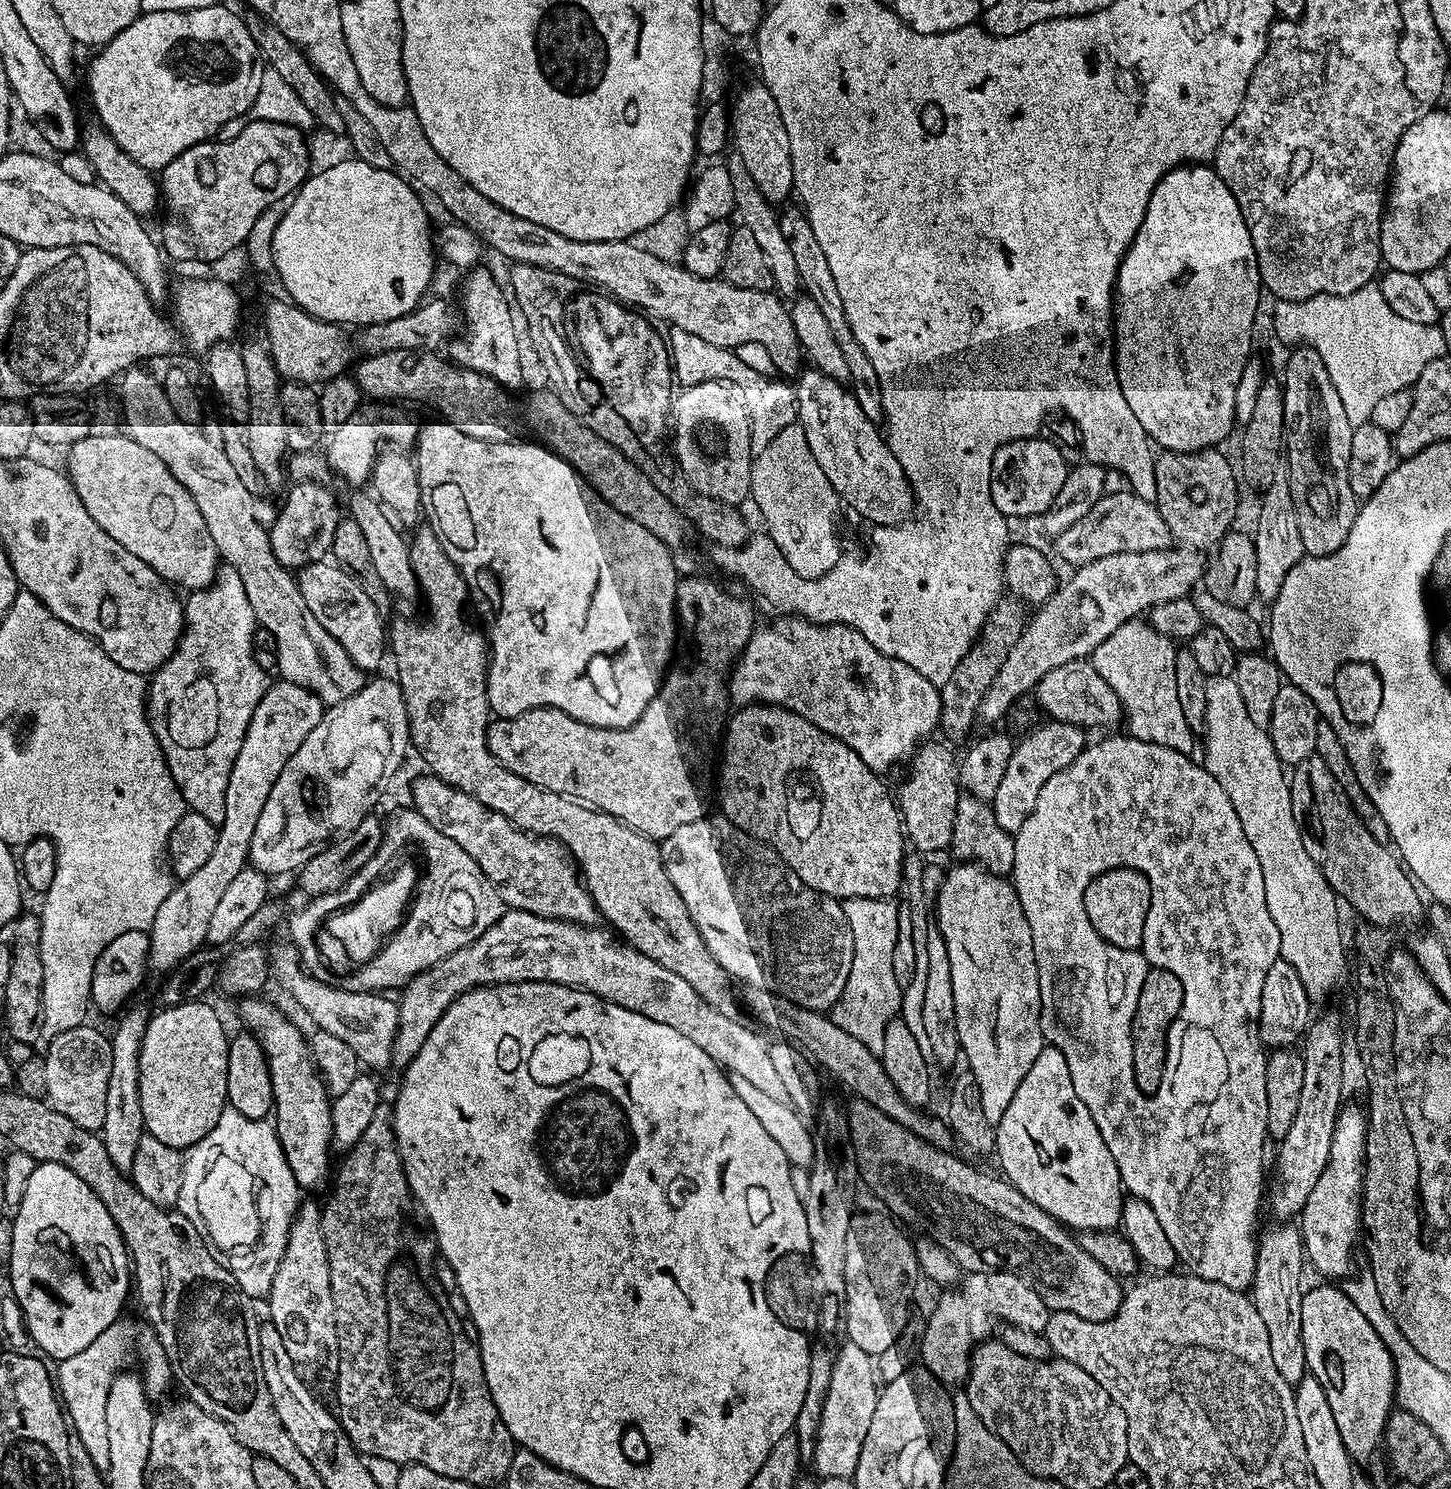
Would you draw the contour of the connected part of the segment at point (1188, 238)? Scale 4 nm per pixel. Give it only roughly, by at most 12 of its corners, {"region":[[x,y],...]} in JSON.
{"region":[[1170,169],[1122,258],[1118,382],[1220,446],[1262,285],[1230,186]]}

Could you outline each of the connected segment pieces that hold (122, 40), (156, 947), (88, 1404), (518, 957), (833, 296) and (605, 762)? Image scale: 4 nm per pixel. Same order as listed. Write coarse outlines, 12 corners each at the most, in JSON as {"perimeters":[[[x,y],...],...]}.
{"perimeters":[[[144,12],[88,68],[95,119],[159,173],[247,116],[243,15]],[[277,679],[242,738],[203,866],[148,932],[151,971],[205,947],[262,806],[326,706]],[[111,1324],[54,1372],[71,1431],[110,1466],[107,1394],[136,1332]],[[508,908],[402,989],[407,1066],[459,996],[551,982],[786,1101],[769,1041],[600,926]],[[803,207],[779,213],[803,295],[818,304],[849,367],[850,390],[879,421],[880,383],[858,346],[834,273]],[[676,586],[667,669],[628,728],[557,708],[489,723],[526,782],[657,842],[710,812],[746,597]]]}

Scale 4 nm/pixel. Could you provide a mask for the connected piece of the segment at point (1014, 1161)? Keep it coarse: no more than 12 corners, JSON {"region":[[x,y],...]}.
{"region":[[1062,1050],[995,1125],[1003,1179],[1077,1233],[1126,1192]]}

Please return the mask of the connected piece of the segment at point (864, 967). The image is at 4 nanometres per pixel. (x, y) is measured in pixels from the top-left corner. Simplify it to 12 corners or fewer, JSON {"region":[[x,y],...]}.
{"region":[[848,899],[854,938],[830,1015],[881,1055],[899,1015],[893,968],[899,905]]}

